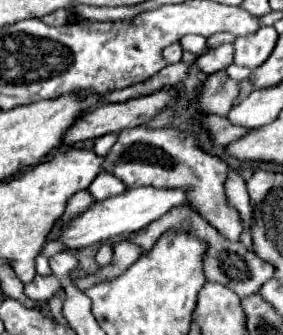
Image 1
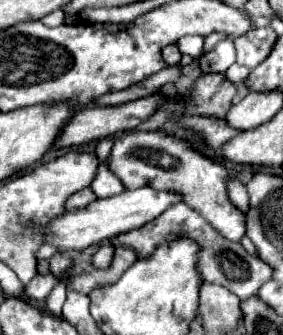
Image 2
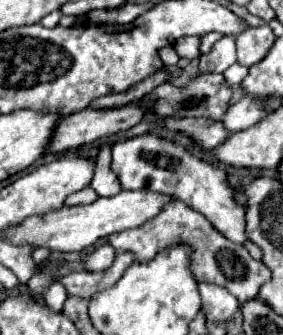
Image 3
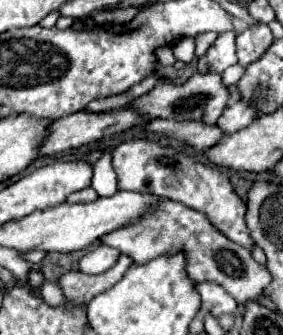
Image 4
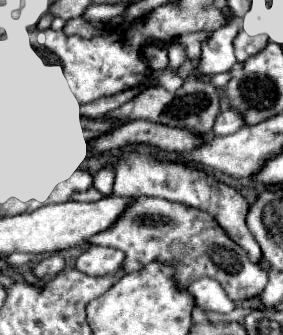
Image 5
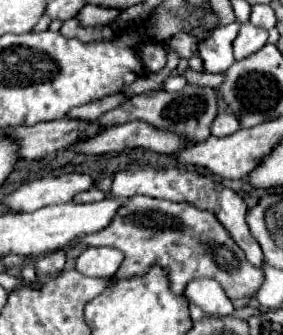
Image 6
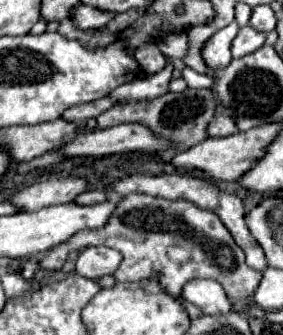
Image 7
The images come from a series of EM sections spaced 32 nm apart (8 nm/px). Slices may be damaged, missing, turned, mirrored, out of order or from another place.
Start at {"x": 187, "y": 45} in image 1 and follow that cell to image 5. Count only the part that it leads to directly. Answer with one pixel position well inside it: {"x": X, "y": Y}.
{"x": 177, "y": 56}

